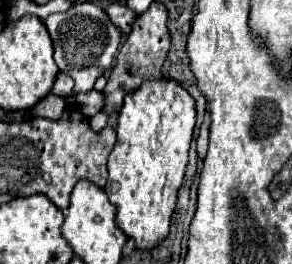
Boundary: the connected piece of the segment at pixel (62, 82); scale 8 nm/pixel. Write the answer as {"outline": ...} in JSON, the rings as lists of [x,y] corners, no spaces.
{"outline":[[[60,72],[58,78],[56,78],[56,82],[54,82],[52,94],[62,96],[62,98],[68,98],[68,96],[72,96],[72,92],[74,92],[74,80],[68,74]]]}

